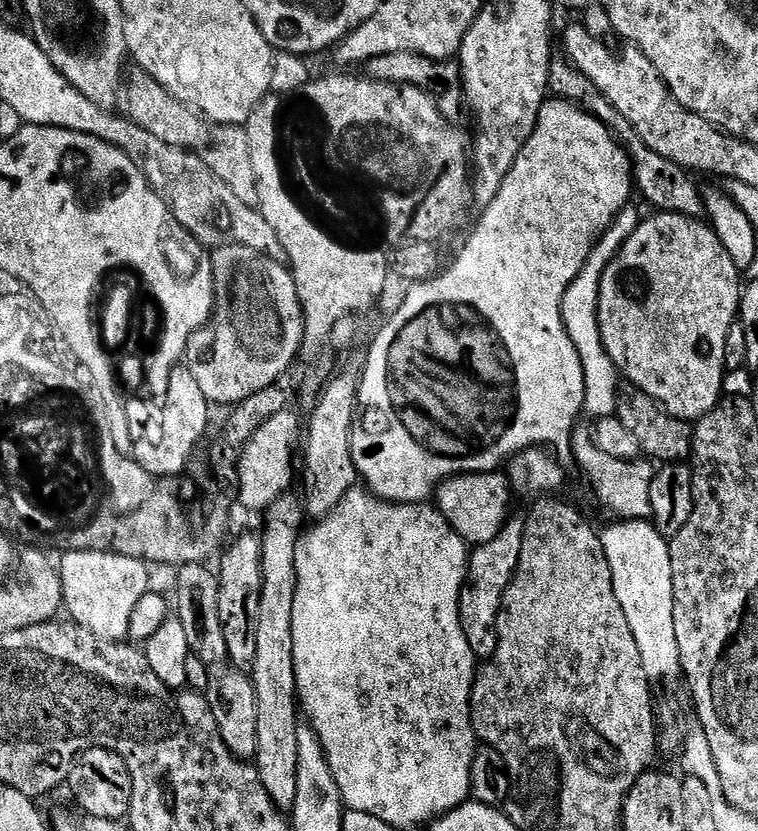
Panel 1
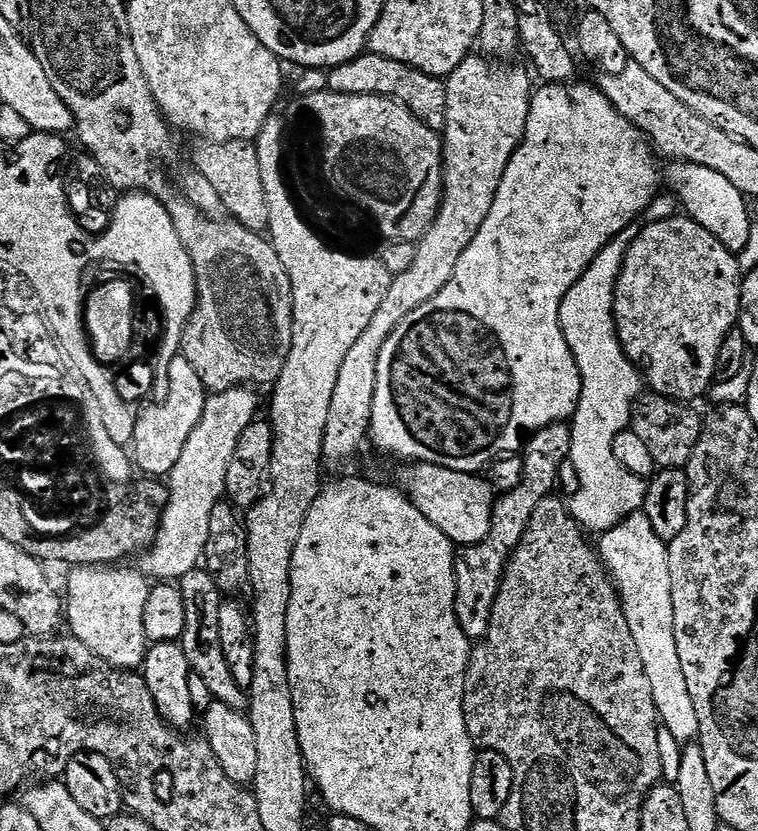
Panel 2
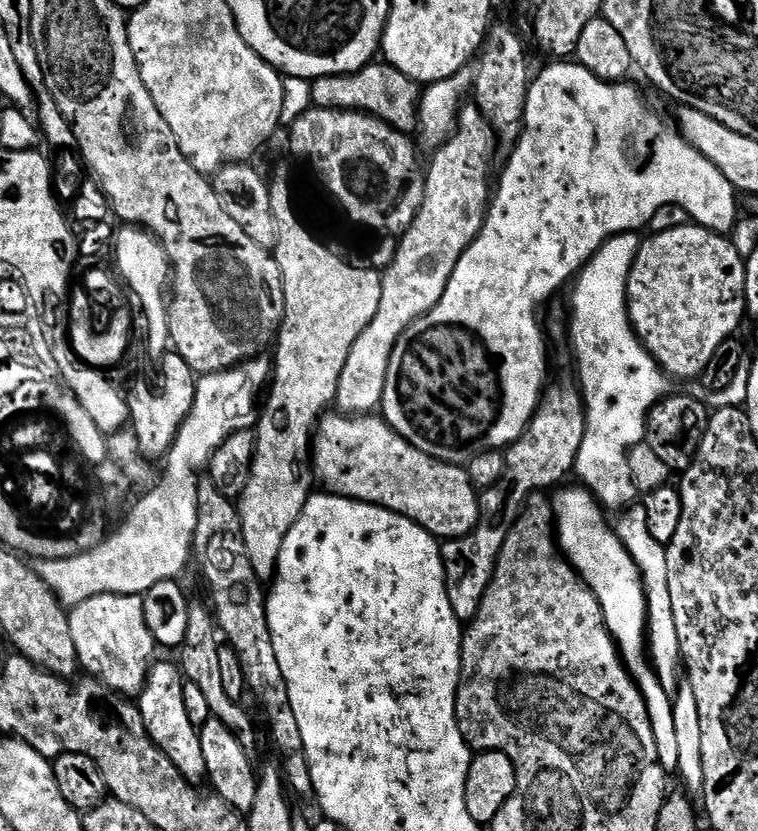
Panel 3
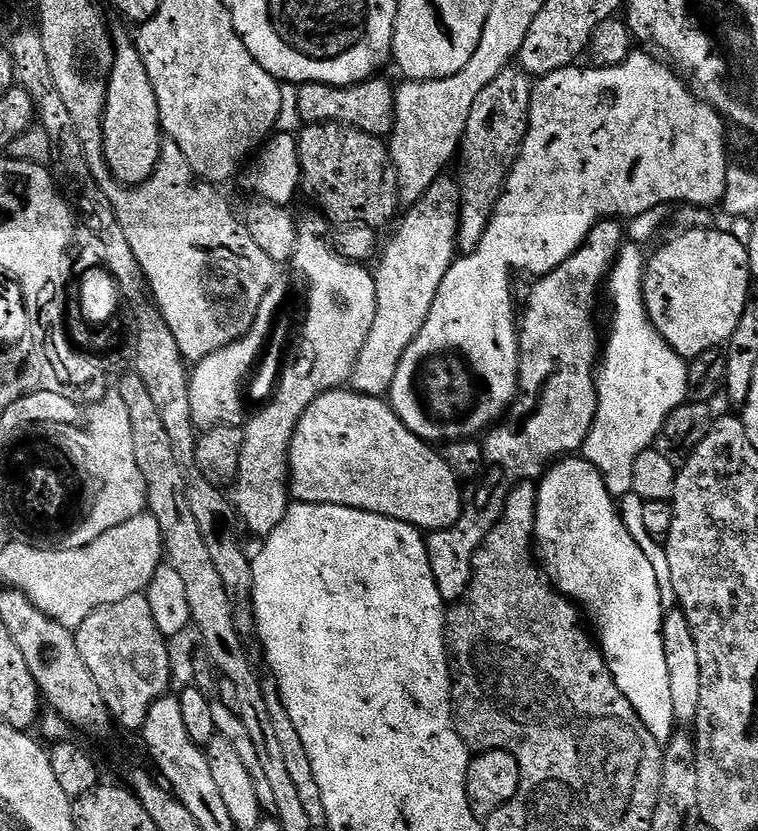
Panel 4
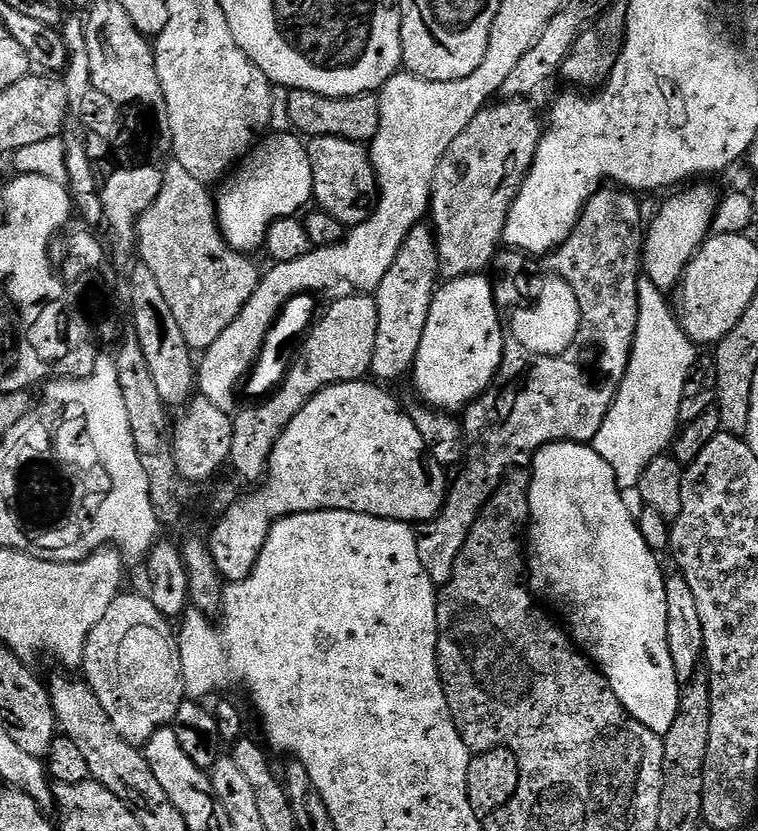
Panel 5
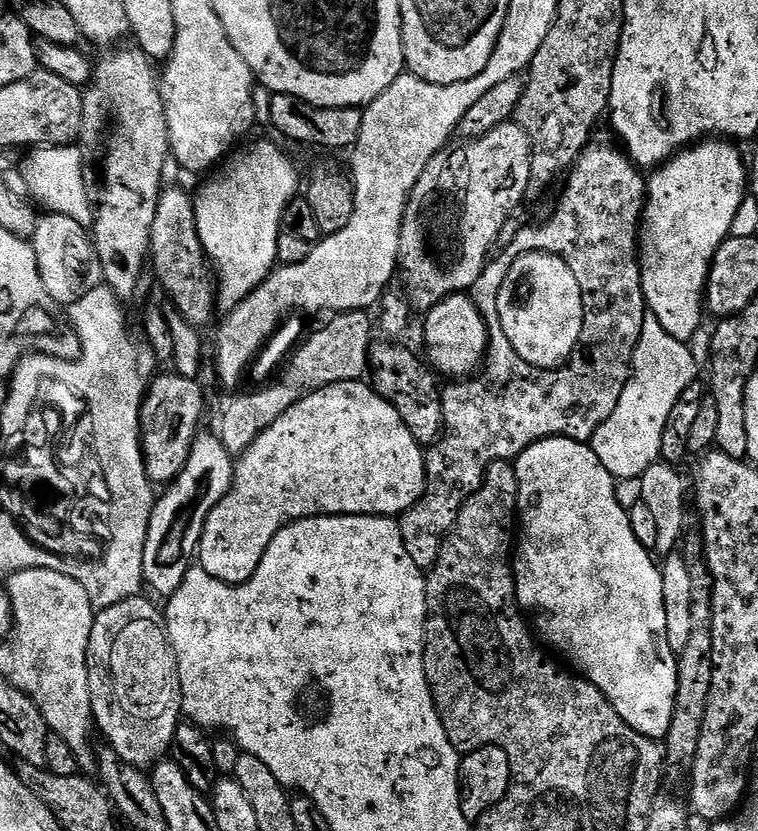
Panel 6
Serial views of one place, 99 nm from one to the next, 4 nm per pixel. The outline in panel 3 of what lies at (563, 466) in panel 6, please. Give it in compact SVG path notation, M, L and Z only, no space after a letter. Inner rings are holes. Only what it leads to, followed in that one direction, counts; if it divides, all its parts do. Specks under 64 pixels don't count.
M583 486L576 488L561 487L554 496L554 536L558 541L558 547L566 557L569 564L575 568L576 573L583 578L586 586L596 595L602 606L604 620L607 622L610 634L620 649L620 658L624 661L625 668L640 688L644 695L644 701L650 714L650 722L654 730L654 742L658 742L658 758L665 773L672 774L678 769L678 733L674 727L674 710L672 709L673 697L662 686L662 682L656 676L649 653L646 651L646 633L648 631L648 599L644 593L644 583L640 577L638 566L634 558L626 550L619 536L616 535L615 527L604 521L605 509L599 500Z

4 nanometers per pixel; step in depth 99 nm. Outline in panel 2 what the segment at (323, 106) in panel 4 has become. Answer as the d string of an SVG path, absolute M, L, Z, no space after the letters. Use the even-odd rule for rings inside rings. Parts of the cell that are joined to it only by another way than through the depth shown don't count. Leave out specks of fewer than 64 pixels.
M370 50L354 57L350 62L327 69L327 74L327 91L355 96L385 96L404 104L423 124L430 126L435 132L443 133L446 122L446 90L441 77L431 76L402 62L394 62L394 58L386 58Z

